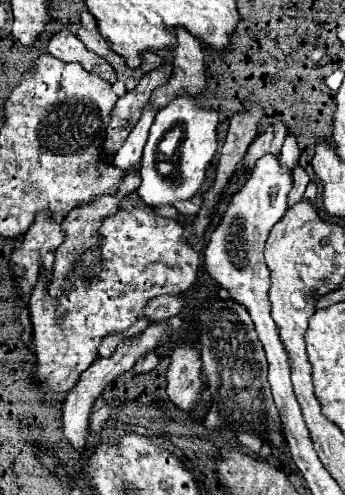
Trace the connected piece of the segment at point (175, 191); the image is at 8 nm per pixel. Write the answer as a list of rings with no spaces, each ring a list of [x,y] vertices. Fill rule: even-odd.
[[[188,94],[176,96],[170,106],[162,108],[156,118],[154,124],[150,128],[150,138],[146,142],[146,150],[144,150],[144,160],[142,160],[142,184],[138,188],[140,198],[150,204],[150,206],[160,206],[160,204],[174,204],[180,200],[190,200],[202,186],[204,178],[206,178],[206,166],[210,164],[210,160],[216,154],[218,142],[216,142],[216,124],[218,124],[218,114],[214,110],[206,110],[206,108],[198,108],[200,98],[192,98]],[[180,126],[182,136],[180,136],[180,144],[176,148],[176,154],[172,156],[176,162],[176,170],[170,178],[164,178],[156,164],[160,158],[160,150],[158,144],[164,138],[164,134],[172,128]]]

